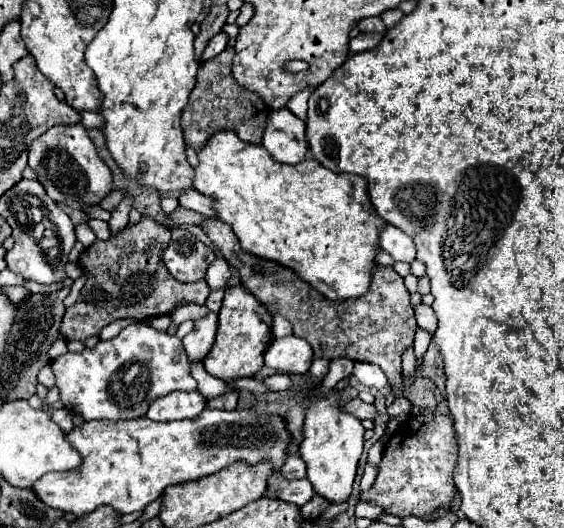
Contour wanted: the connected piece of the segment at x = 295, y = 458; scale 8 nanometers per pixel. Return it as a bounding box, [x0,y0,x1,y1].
[284,455,308,479]

